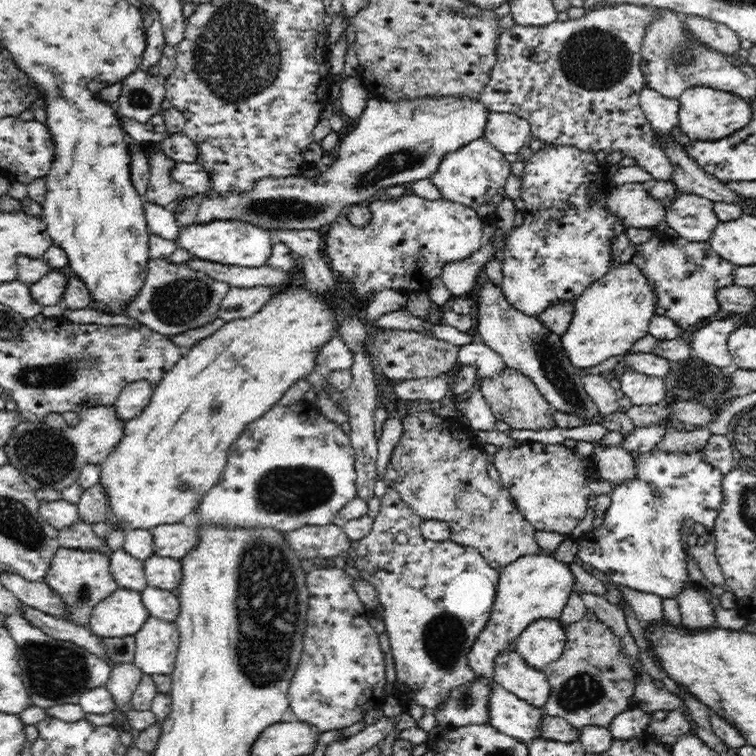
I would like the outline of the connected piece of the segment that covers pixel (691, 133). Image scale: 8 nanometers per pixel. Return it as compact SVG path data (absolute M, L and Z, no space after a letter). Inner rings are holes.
M689 87L680 95L680 110L678 112L678 134L687 139L718 139L740 130L751 122L753 116L752 104L740 95L730 91L715 90L711 87Z

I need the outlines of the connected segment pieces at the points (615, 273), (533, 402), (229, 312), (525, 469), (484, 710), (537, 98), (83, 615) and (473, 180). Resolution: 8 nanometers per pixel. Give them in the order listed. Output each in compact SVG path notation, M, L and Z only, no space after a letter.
M619 264L611 267L600 280L593 282L584 292L573 301L573 318L569 327L560 335L561 348L568 356L573 368L590 368L612 356L624 355L632 345L643 336L648 335L649 325L653 314L653 292L645 282L634 264Z
M504 367L496 376L481 378L479 382L480 392L484 395L488 406L497 420L508 424L512 429L540 430L540 428L554 428L554 414L557 411L538 391L536 385L524 374L516 369Z
M268 286L230 287L221 302L218 317L225 323L252 318L274 293Z
M520 441L514 448L498 447L493 455L493 464L497 468L501 485L510 493L515 507L524 515L524 519L533 524L535 531L557 532L571 535L591 509L588 503L593 494L591 484L597 478L592 456L580 455L576 448L561 444L544 444L542 442Z
M479 677L472 684L458 686L450 692L446 702L434 710L437 725L444 729L471 724L487 724L491 680Z
M628 3L613 4L611 7L598 8L598 10L588 9L583 16L577 19L568 19L566 21L554 21L546 26L522 26L513 25L512 27L502 30L497 38L496 56L494 58L494 66L492 66L485 84L478 96L479 102L484 104L486 110L490 112L514 114L516 117L524 119L529 123L529 136L535 136L543 140L543 144L550 145L572 145L581 152L590 152L596 154L600 150L607 150L608 153L619 150L624 156L632 157L636 164L644 168L646 172L650 172L654 176L655 181L671 181L670 174L673 174L673 168L670 159L664 154L658 143L658 138L652 130L652 125L646 119L644 112L639 104L639 94L646 87L646 78L641 71L642 66L642 50L643 40L646 37L648 26L651 26L660 20L659 9L654 7L646 7L642 5L633 5Z
M62 547L52 558L44 582L61 598L68 612L68 615L63 616L64 620L82 626L88 625L92 608L96 606L96 603L109 598L116 590L119 590L118 584L110 573L110 560L107 554Z
M484 137L476 138L442 155L436 172L426 179L430 179L440 190L444 200L473 208L480 215L484 226L496 225L496 220L498 220L496 207L504 198L507 198L504 193L505 184L507 178L513 174L511 162L506 161L504 155Z

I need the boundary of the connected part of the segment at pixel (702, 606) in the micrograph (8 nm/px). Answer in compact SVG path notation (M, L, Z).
M687 583L687 589L676 599L682 615L681 626L688 630L716 625L713 605L704 589Z

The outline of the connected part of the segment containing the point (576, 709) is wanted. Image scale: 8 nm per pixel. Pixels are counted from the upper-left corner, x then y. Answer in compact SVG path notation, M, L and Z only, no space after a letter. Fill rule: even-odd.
M592 611L578 621L565 627L567 642L560 659L549 663L543 673L550 683L548 700L542 706L545 715L565 718L574 728L587 726L606 727L617 714L638 708L634 702L634 676L622 649L622 637L599 619Z

